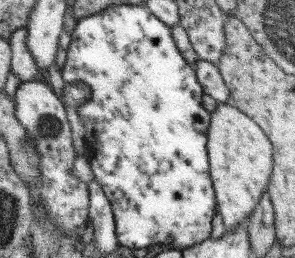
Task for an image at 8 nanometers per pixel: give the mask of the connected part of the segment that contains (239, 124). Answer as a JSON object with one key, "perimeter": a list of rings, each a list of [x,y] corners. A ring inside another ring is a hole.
{"perimeter":[[[229,103],[219,104],[211,115],[211,126],[209,129],[209,162],[211,165],[211,177],[215,192],[217,193],[218,211],[222,214],[228,230],[237,225],[247,225],[250,214],[262,199],[263,193],[269,189],[270,177],[272,177],[272,165],[274,165],[273,142],[269,134],[258,125],[257,121],[242,113],[238,107]]]}

